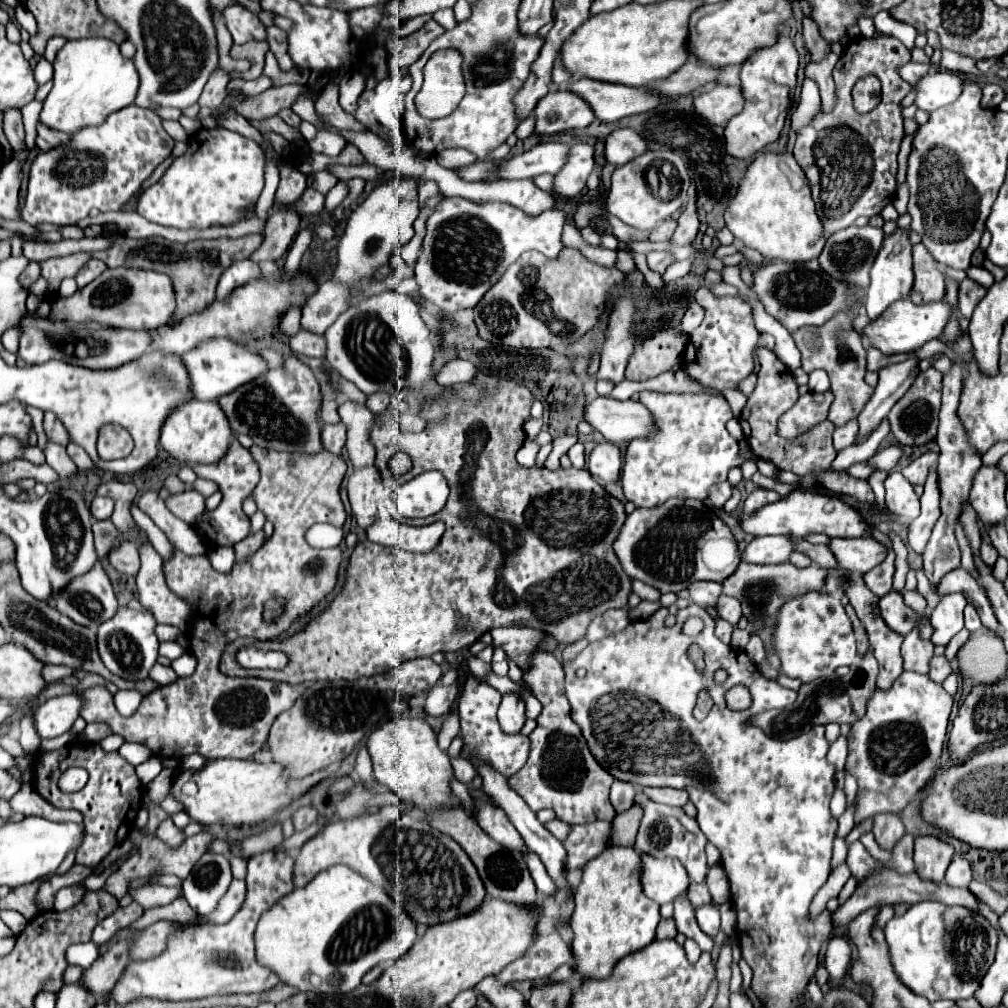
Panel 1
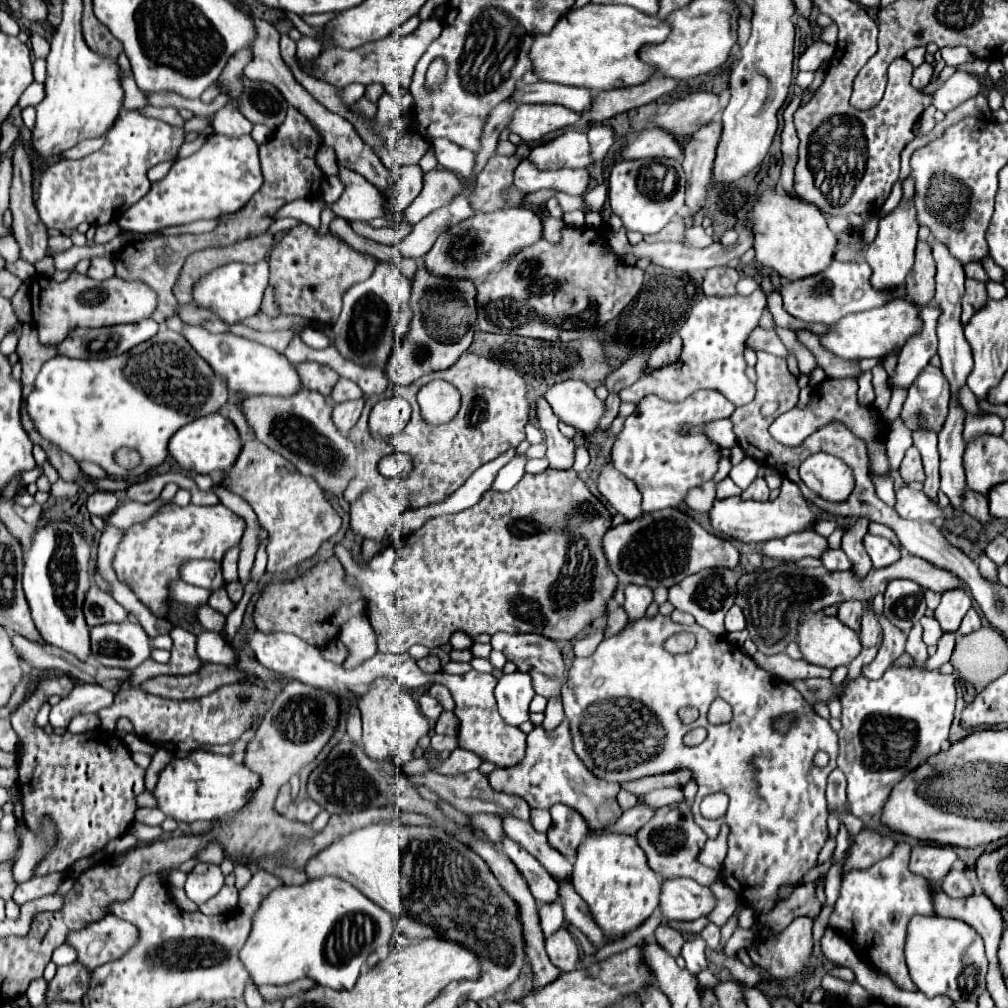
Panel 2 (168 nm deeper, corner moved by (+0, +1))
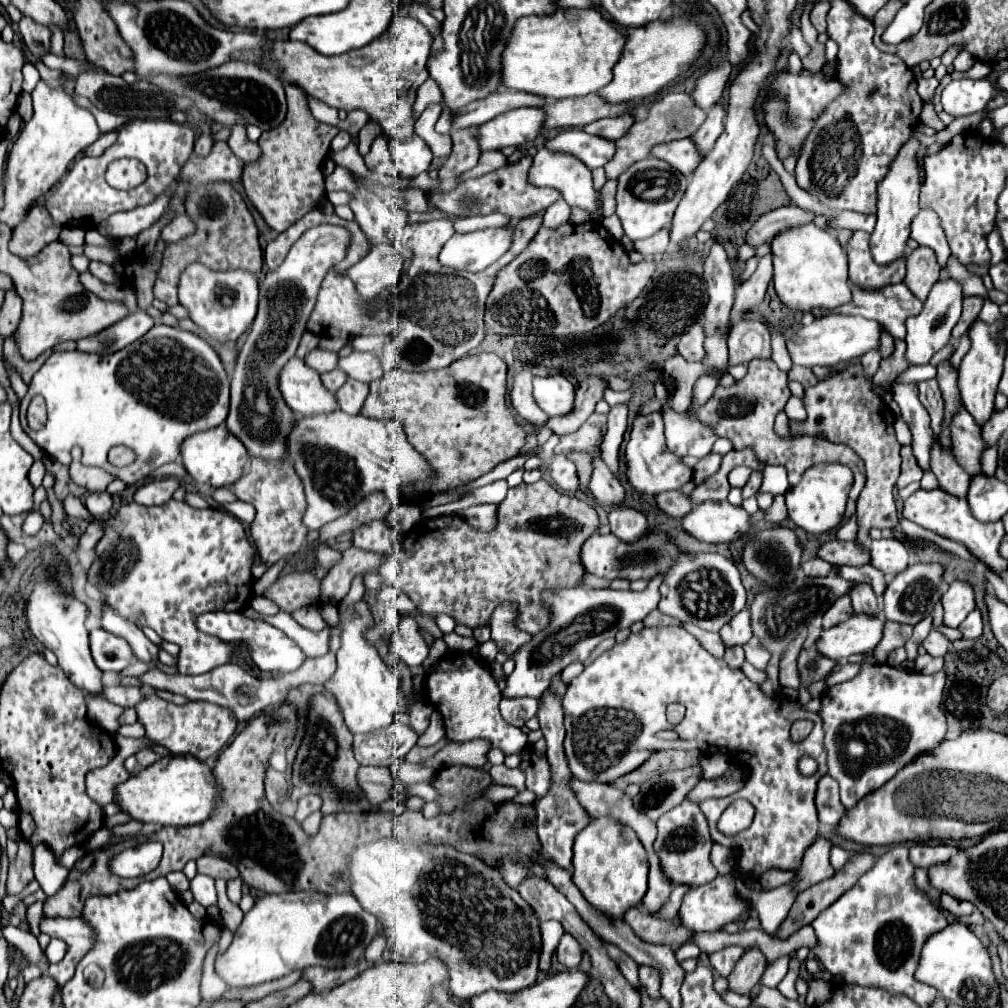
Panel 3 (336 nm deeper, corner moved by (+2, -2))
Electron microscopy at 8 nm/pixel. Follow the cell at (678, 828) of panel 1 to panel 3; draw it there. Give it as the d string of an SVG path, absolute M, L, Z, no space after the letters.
M684 800L680 806L660 816L656 828L658 828L658 836L654 842L654 852L658 854L660 868L664 876L668 876L668 882L672 886L678 886L678 884L700 886L700 884L708 884L708 880L714 880L718 876L716 868L710 862L712 842L708 834L708 822L700 812L698 804Z

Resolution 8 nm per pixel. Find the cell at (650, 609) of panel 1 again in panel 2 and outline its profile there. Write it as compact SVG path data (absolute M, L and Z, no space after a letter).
M612 607L612 609L608 611L608 627L606 627L604 639L620 633L620 631L626 627L626 623L628 623L628 617L626 617L624 609L622 609L622 607Z

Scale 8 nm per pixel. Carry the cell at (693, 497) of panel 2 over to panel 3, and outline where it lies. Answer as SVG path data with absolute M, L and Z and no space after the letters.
M678 490L658 494L656 502L658 502L658 508L672 518L682 518L694 508L690 494L684 494L684 492L678 492Z

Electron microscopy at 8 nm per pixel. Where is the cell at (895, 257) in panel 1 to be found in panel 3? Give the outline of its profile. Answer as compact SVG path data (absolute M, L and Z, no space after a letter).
M910 138L902 146L896 160L892 162L888 176L878 186L878 222L870 236L870 252L872 252L874 262L880 266L888 266L906 256L906 248L908 248L906 244L910 240L910 224L916 218L916 212L920 212L918 208L920 174L918 174L918 166L914 160L920 148L922 146L914 138Z

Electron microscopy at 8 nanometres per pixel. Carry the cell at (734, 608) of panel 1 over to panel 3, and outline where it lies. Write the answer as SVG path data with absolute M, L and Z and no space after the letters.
M748 608L738 612L722 630L720 636L726 646L742 646L752 638L752 628L750 628L750 614Z

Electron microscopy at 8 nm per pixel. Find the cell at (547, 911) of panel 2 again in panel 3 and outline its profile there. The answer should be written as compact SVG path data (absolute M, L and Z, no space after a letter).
M548 920L540 924L540 934L542 938L542 947L539 956L539 969L543 972L549 972L552 969L553 952L560 940L560 936L564 934L564 928L556 922L556 920Z

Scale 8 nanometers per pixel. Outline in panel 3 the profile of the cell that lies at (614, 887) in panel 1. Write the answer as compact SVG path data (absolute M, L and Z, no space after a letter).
M600 818L600 820L592 820L578 836L574 842L574 874L572 880L574 884L580 888L580 892L584 894L584 898L600 912L608 912L608 916L612 918L624 918L624 912L628 908L634 908L638 904L642 904L644 900L644 892L648 890L648 858L646 858L646 850L642 846L642 842L638 840L636 832L628 826L622 826L620 822L612 820L612 818Z

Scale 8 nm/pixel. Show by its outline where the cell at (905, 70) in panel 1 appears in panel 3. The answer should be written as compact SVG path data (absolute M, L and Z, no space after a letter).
M918 78L918 94L922 100L930 100L934 96L934 90L938 86L936 78Z

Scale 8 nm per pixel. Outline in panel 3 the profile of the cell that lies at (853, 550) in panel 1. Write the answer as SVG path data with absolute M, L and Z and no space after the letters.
M892 536L872 540L870 542L870 564L878 568L880 572L884 572L886 576L894 576L908 566L908 548Z

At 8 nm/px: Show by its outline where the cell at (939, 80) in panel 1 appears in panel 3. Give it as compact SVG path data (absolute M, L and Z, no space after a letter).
M954 80L942 90L942 108L950 116L968 116L984 110L986 102L996 96L992 82L984 80Z

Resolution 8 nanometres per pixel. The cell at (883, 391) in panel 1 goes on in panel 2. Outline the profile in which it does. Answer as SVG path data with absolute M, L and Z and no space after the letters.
M926 305L918 311L918 317L922 319L922 329L904 343L898 355L896 373L890 379L892 387L910 387L914 377L918 377L918 373L936 355L938 349L936 323L940 317L940 309L936 305Z

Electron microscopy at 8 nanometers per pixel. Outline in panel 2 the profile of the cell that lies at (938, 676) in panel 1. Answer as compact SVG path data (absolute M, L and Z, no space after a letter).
M920 623L912 627L912 631L908 633L908 641L906 641L906 653L912 655L918 663L924 663L928 659L928 653L926 653L926 645L922 641L922 627Z

